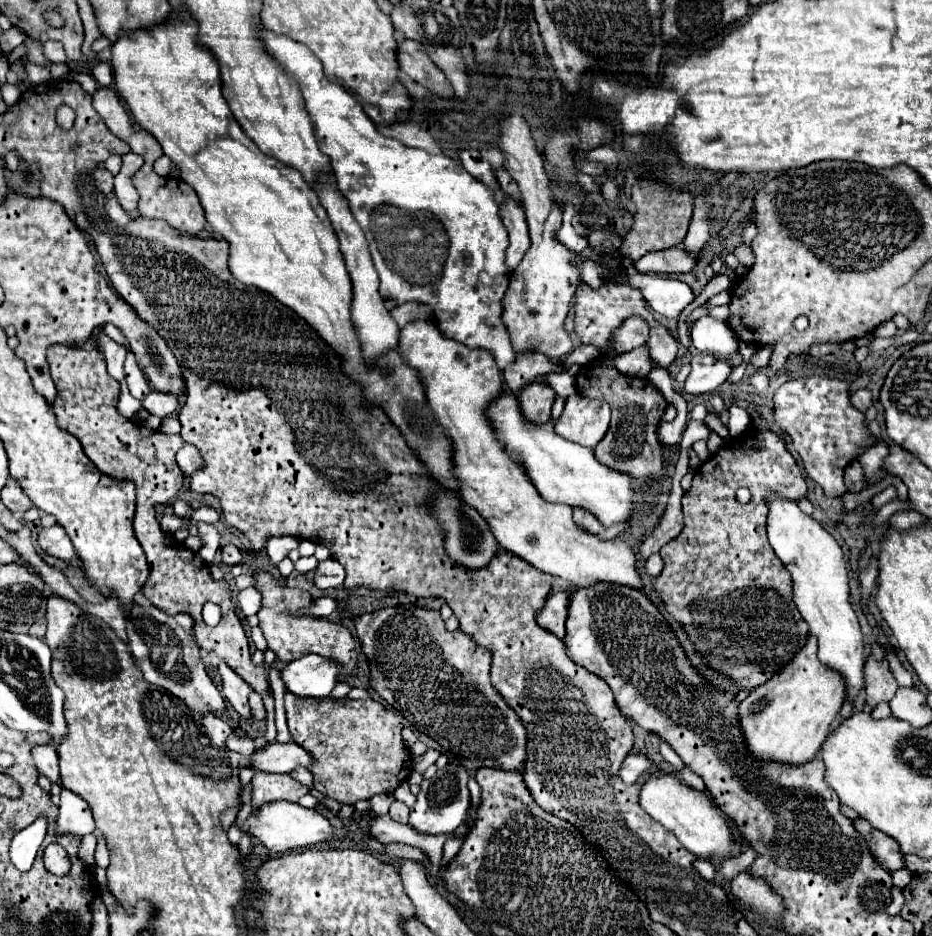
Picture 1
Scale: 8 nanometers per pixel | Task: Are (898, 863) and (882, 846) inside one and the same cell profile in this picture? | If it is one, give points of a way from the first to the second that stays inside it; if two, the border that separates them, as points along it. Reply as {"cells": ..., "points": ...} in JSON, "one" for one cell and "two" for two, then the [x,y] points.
{"cells":"one","points":[[887,858]]}

